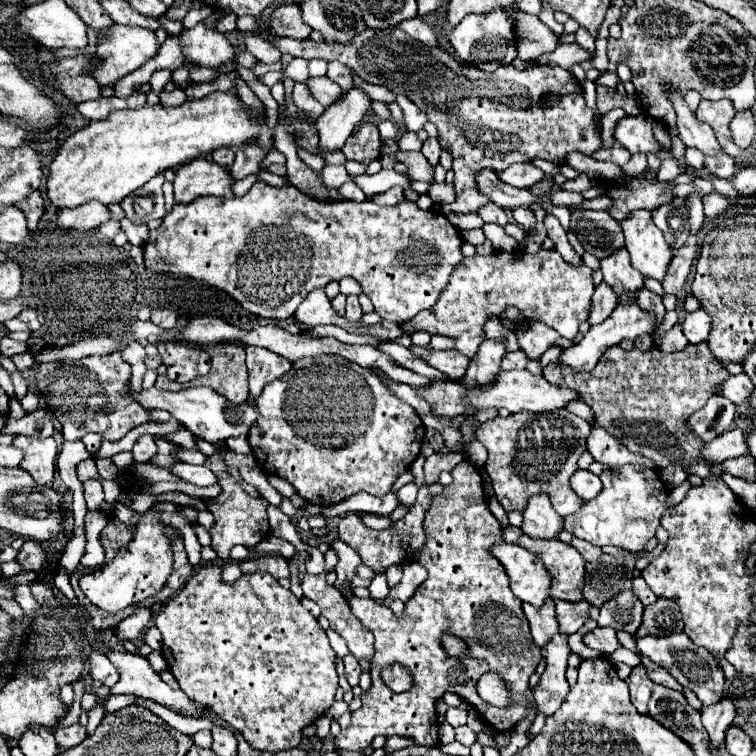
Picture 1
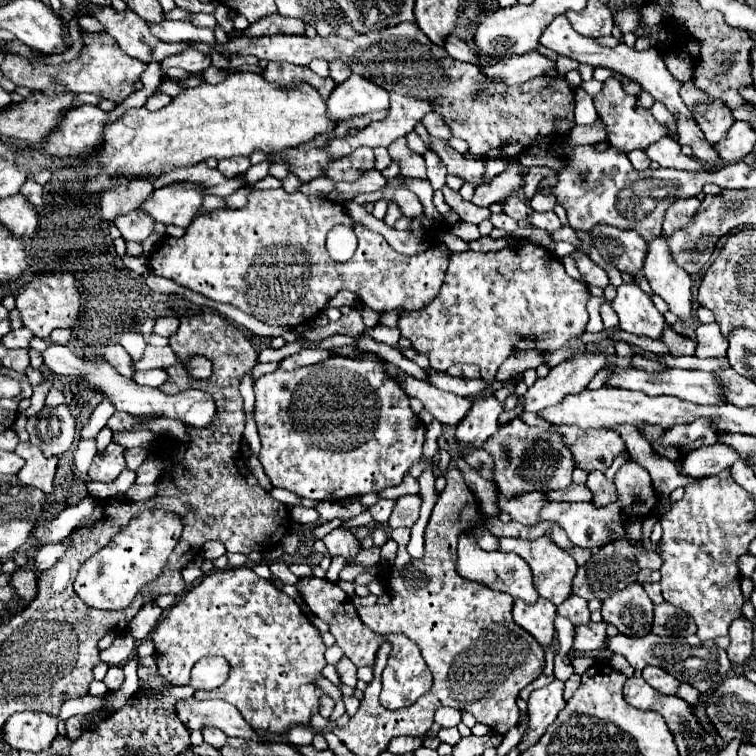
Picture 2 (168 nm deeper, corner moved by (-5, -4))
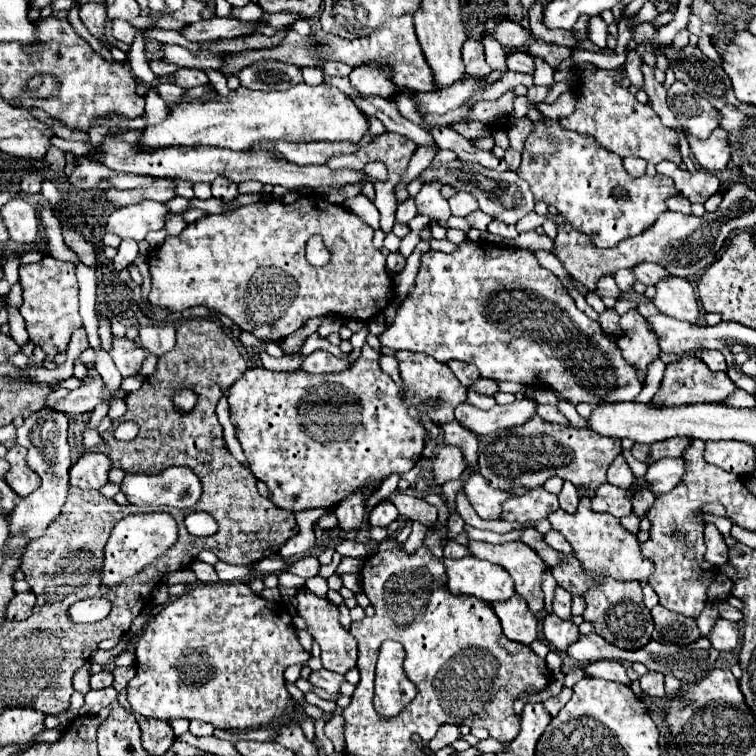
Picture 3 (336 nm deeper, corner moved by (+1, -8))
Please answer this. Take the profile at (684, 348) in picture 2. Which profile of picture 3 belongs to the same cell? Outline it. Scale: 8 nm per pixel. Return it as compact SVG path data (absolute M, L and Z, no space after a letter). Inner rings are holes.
M681 358L675 364L667 364L659 392L653 396L653 406L683 406L683 404L713 404L725 400L735 390L735 384L725 372L711 372L697 358Z

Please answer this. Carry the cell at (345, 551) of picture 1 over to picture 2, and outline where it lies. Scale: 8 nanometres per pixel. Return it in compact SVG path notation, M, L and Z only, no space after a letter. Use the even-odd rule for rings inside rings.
M337 528L337 530L329 532L329 534L323 538L323 542L325 542L327 552L329 552L331 558L341 556L341 558L345 558L345 562L353 560L353 558L359 554L359 550L361 550L361 546L359 546L359 542L357 542L357 538L353 536L351 530L341 530L341 528Z

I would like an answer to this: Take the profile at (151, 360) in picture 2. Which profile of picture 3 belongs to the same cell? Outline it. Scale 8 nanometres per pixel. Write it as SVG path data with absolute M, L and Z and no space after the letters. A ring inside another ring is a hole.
M113 336L113 346L111 346L109 354L111 354L117 370L121 372L121 376L135 376L139 372L141 362L147 352L141 346L137 346L133 340Z

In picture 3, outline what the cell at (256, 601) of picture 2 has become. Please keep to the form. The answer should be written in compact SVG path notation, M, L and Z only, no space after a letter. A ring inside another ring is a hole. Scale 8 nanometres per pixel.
M217 582L217 584L201 584L193 590L189 590L187 594L179 596L177 600L173 600L171 604L167 604L159 614L151 616L147 620L147 626L143 628L145 632L137 638L135 642L135 678L127 684L127 700L131 704L131 708L147 718L159 718L159 720L169 720L169 718L187 718L187 720L203 720L213 724L215 728L223 728L223 730L245 730L245 728L253 728L253 726L261 726L261 724L269 724L273 720L279 720L281 716L291 716L293 714L293 700L285 688L285 680L283 680L283 672L285 668L289 668L291 664L305 664L311 654L307 654L303 650L303 646L297 640L297 632L293 628L293 620L285 608L285 604L281 602L273 602L273 600L265 600L257 594L253 594L245 584L237 582L237 584L225 584L225 582Z

